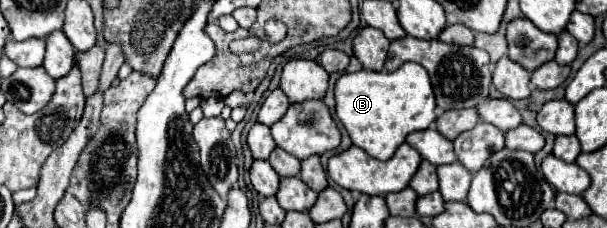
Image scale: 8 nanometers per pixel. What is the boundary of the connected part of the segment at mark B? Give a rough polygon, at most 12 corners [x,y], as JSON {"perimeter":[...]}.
{"perimeter":[[406,63],[336,81],[352,143],[382,161],[436,119],[430,77]]}

